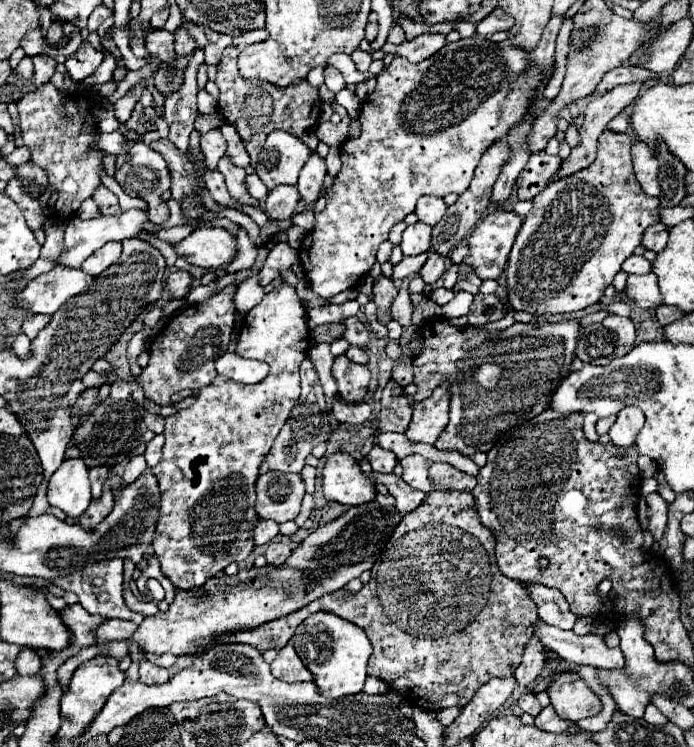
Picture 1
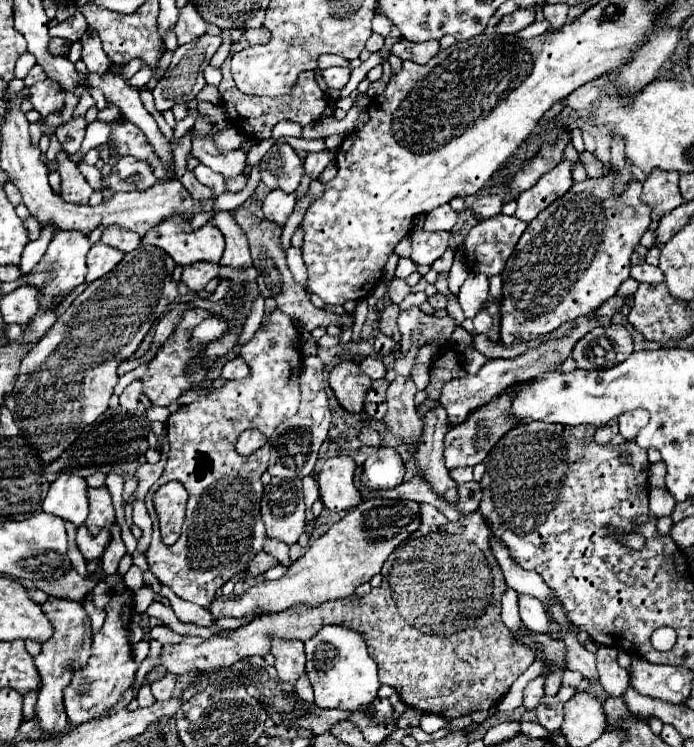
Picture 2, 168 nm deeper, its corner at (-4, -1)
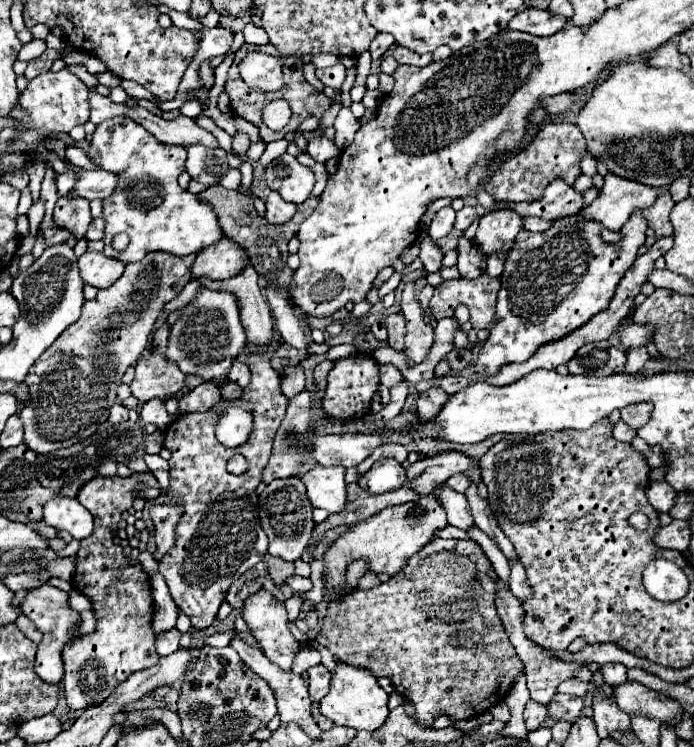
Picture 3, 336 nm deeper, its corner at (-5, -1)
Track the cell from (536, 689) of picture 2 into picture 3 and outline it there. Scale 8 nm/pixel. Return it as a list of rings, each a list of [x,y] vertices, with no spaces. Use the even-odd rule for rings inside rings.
[[[530,699],[530,701],[528,701],[528,705],[526,705],[526,709],[524,709],[526,729],[528,729],[528,731],[536,731],[536,729],[540,729],[542,721],[546,719],[546,715],[548,715],[546,707],[540,707],[538,703],[534,703],[534,701]]]

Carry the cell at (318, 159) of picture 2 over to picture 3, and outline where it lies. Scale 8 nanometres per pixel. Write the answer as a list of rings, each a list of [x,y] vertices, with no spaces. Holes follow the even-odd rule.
[[[322,135],[322,137],[310,139],[310,143],[308,143],[308,153],[310,153],[318,163],[326,163],[328,159],[336,157],[340,151],[338,151],[338,147],[334,145],[334,141],[330,141],[326,135]]]

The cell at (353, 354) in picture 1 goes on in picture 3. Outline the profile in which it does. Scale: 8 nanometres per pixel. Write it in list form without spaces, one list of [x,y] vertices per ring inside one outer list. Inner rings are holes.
[[[380,365],[380,379],[382,379],[382,385],[386,385],[388,389],[404,381],[402,373],[394,365]]]

